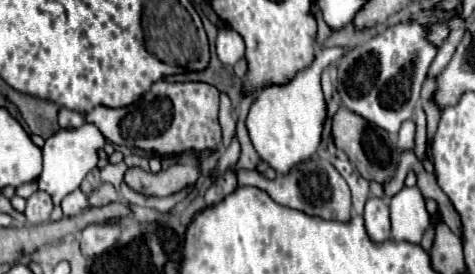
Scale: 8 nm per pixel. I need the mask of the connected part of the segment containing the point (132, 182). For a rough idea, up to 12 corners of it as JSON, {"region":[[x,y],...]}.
{"region":[[173,164],[157,174],[129,168],[125,182],[139,192],[169,196],[195,184],[201,164]]}

